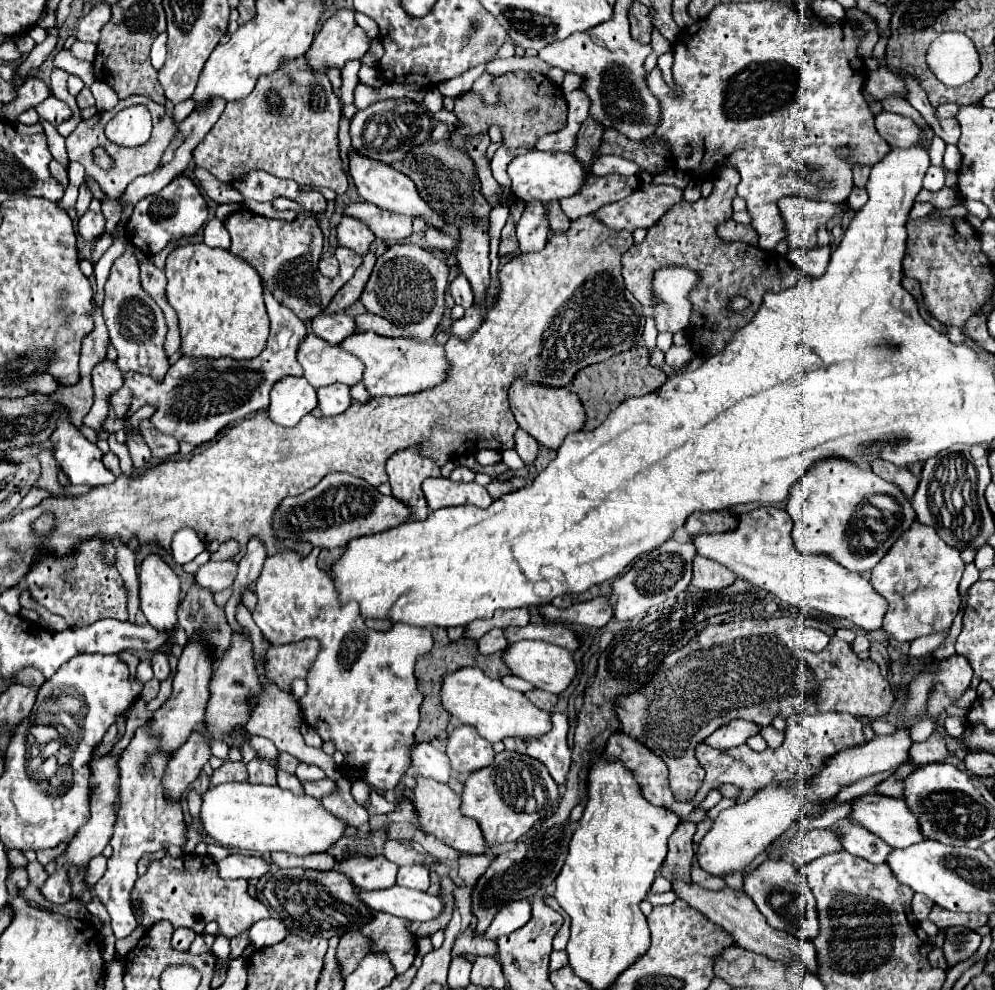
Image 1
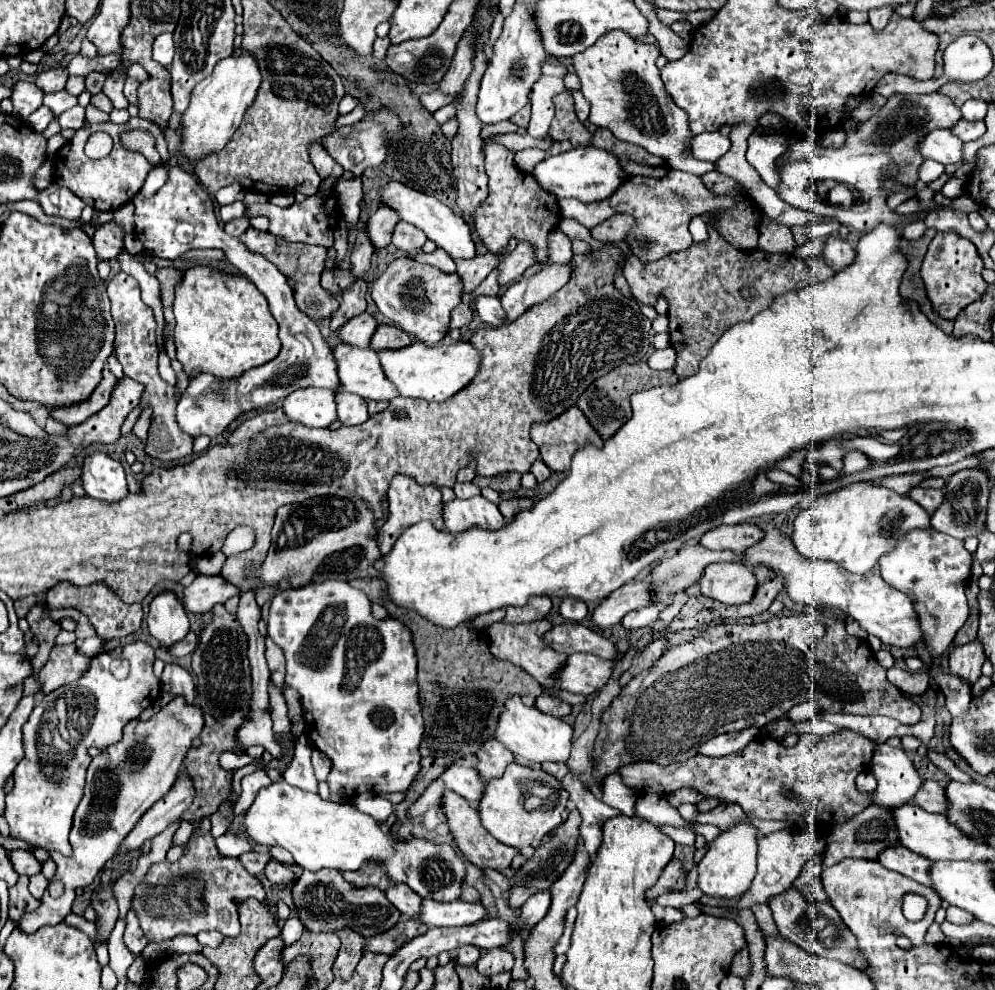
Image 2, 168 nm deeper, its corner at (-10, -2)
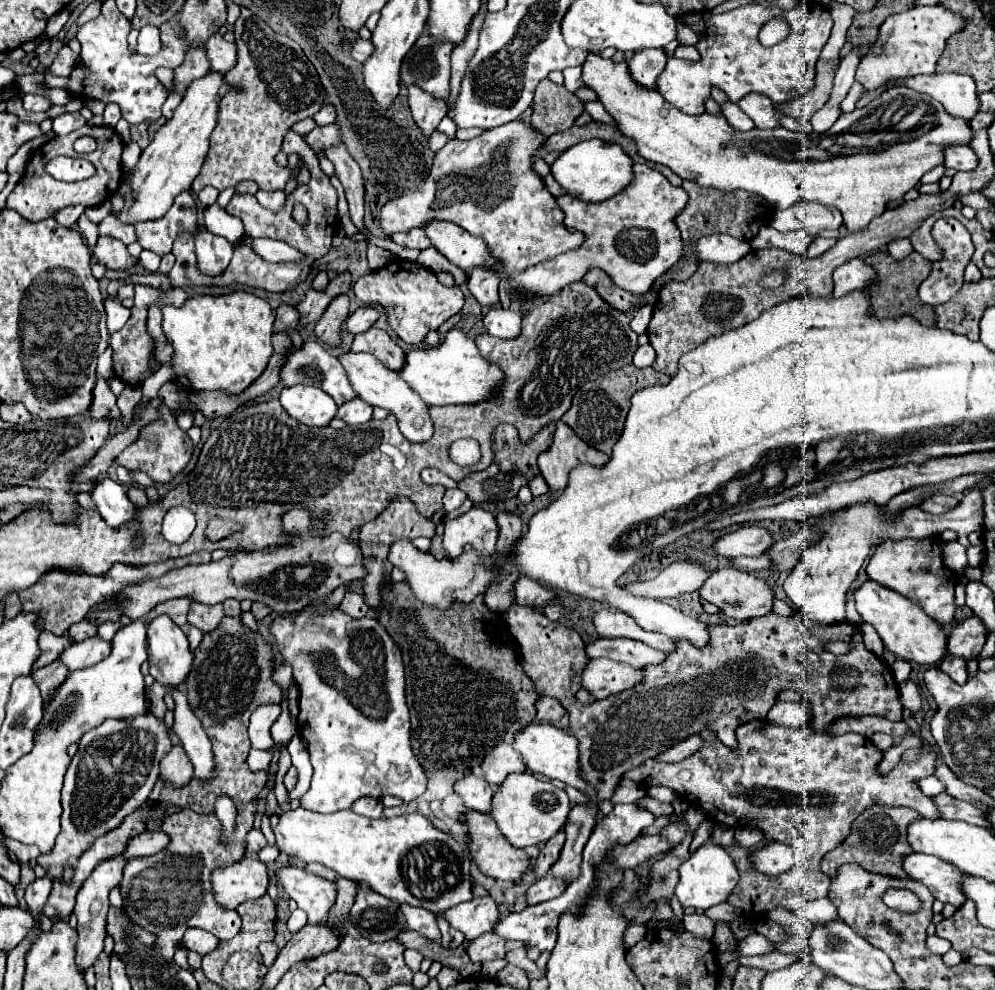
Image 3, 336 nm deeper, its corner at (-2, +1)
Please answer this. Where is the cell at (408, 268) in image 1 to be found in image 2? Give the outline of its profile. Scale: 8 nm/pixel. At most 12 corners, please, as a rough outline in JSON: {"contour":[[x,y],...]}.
{"contour":[[409,257],[371,285],[377,309],[417,341],[447,335],[463,281]]}

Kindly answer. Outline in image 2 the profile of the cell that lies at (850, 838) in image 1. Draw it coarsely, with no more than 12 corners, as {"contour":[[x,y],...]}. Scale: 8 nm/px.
{"contour":[[891,847],[879,863],[917,883],[933,887],[933,863],[907,847]]}

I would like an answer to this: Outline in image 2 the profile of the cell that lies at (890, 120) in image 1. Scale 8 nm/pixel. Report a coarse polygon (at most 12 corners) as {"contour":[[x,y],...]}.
{"contour":[[933,131],[921,153],[943,165],[963,161],[963,143],[951,131]]}

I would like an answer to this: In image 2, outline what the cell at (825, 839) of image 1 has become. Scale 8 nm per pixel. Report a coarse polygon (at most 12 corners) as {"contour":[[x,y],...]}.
{"contour":[[871,805],[827,835],[823,867],[899,845],[893,809]]}

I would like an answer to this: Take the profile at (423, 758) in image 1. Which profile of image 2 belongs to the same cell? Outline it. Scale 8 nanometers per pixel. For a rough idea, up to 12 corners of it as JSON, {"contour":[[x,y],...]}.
{"contour":[[463,757],[441,775],[447,789],[479,803],[485,783],[477,759]]}

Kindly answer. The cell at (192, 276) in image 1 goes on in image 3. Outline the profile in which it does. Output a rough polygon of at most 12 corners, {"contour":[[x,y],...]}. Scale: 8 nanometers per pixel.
{"contour":[[243,290],[163,306],[163,378],[243,392],[273,314]]}

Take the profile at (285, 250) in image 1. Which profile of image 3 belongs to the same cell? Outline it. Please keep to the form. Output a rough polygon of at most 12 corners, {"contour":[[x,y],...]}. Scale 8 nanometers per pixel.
{"contour":[[345,144],[327,148],[349,202],[351,222],[363,232],[363,186],[359,164]]}

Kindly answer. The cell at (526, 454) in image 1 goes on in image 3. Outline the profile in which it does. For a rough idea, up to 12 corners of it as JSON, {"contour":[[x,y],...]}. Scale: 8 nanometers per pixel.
{"contour":[[541,474],[529,480],[533,496],[541,496],[549,490]]}

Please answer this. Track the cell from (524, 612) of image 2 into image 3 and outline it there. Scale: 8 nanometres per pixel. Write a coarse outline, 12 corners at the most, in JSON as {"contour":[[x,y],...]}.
{"contour":[[519,576],[513,586],[515,604],[541,608],[553,598],[553,592]]}

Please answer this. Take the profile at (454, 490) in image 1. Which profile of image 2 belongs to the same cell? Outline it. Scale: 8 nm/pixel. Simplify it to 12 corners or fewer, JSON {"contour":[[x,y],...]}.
{"contour":[[481,495],[443,505],[445,531],[505,525],[499,507]]}

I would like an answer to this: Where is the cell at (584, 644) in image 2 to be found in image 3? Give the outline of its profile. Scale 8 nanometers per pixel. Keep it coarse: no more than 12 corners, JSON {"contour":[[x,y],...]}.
{"contour":[[629,638],[585,644],[589,658],[611,658],[633,668],[659,664],[663,652]]}

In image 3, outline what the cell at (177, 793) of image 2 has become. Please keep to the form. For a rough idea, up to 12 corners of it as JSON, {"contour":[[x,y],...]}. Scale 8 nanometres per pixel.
{"contour":[[125,856],[101,860],[77,892],[77,966],[103,952],[109,892]]}

